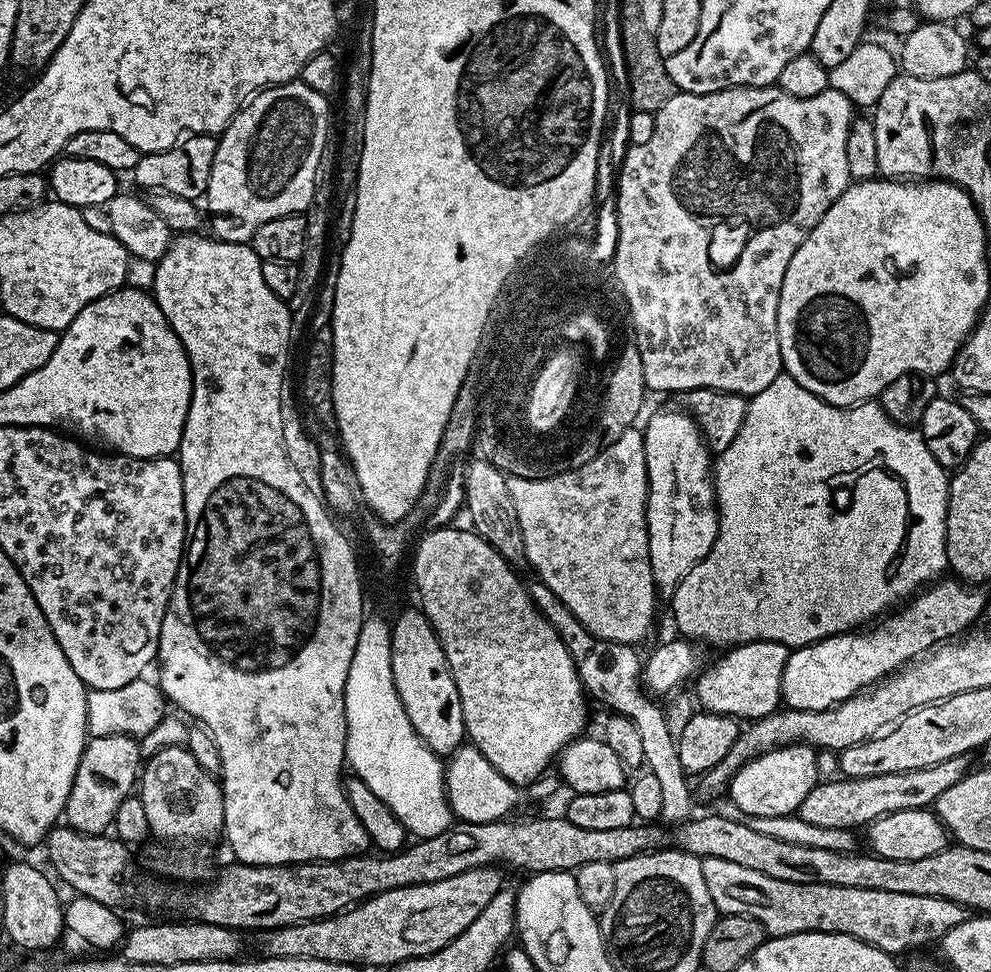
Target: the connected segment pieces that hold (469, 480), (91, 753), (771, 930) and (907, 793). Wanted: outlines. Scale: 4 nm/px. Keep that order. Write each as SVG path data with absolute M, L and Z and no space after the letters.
M472 458L464 472L464 504L468 507L471 531L483 538L513 568L527 569L529 562L522 542L522 526L518 522L518 510L514 510L514 498L510 498L508 476L490 462Z
M126 734L91 737L82 750L82 762L78 762L78 774L74 774L74 786L70 786L70 798L66 798L63 819L67 827L91 836L105 835L114 825L118 806L133 795L141 771L142 757L137 737Z
M703 857L700 861L702 866L702 878L706 878L706 890L710 890L710 898L714 902L717 913L726 916L749 916L759 922L764 927L765 933L769 937L789 936L799 932L833 932L834 934L846 934L853 936L855 940L861 940L883 952L897 954L896 952L907 953L909 950L920 950L923 944L935 945L943 940L944 936L954 926L962 926L970 918L969 909L963 908L958 902L950 902L950 898L926 898L922 894L893 894L890 890L858 890L854 886L822 886L821 884L803 884L802 882L782 882L778 878L766 878L766 874L758 874L758 870L746 870L746 866L738 866L734 862L726 862L726 858Z
M955 756L946 762L938 762L934 766L906 770L898 774L880 774L874 778L839 778L816 783L802 798L799 818L808 822L810 826L826 826L826 830L867 829L878 818L886 814L898 814L898 810L918 810L919 808L931 809L935 805L938 794L942 794L954 782L973 771L973 757Z

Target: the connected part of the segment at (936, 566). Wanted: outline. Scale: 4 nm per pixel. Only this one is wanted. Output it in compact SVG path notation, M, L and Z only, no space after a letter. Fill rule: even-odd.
M782 374L774 378L766 390L748 400L746 418L742 422L742 430L738 430L738 438L734 438L734 442L730 442L730 446L726 446L726 450L715 457L714 487L720 529L710 554L706 554L706 558L702 558L702 562L698 562L698 566L694 566L694 570L682 578L678 590L672 595L670 607L676 619L676 628L680 631L677 633L693 641L709 640L712 644L723 646L749 644L751 640L769 640L782 642L791 650L843 632L863 629L869 622L903 605L913 594L945 575L948 568L946 510L949 479L949 473L937 465L934 454L930 454L924 445L924 438L919 431L895 424L880 409L879 403L865 402L850 408L839 408L806 390L790 375Z

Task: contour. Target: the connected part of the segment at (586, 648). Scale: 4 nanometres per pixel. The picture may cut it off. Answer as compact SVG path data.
M538 578L533 579L533 584L527 585L529 594L536 604L536 609L546 617L558 630L558 638L570 650L570 658L574 658L574 666L578 670L578 678L584 683L585 693L593 701L605 704L608 710L615 710L619 715L630 718L634 726L638 726L638 734L642 741L644 751L644 764L658 778L662 785L662 798L672 806L679 806L684 796L684 787L690 784L689 777L684 771L682 761L678 759L676 740L670 738L669 729L666 726L664 708L646 691L646 685L642 679L642 656L636 653L637 649L631 644L610 642L590 634L570 610Z

